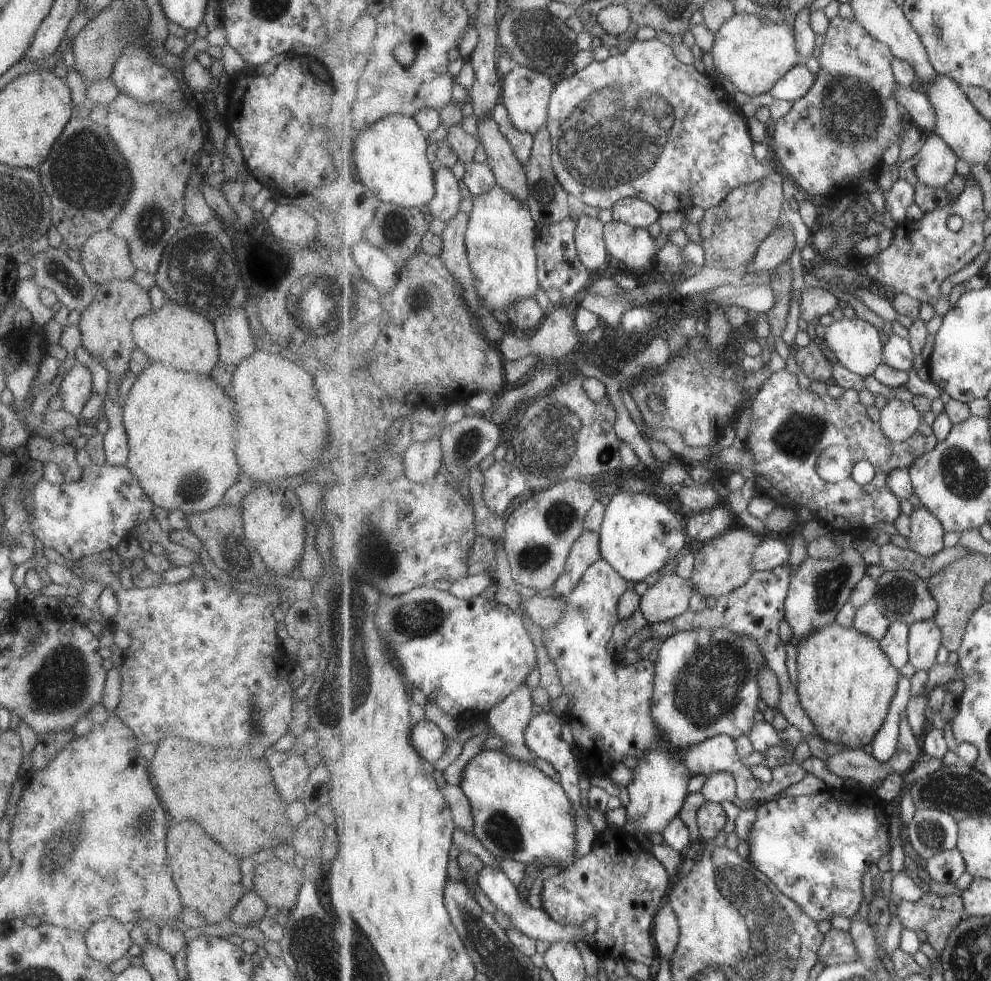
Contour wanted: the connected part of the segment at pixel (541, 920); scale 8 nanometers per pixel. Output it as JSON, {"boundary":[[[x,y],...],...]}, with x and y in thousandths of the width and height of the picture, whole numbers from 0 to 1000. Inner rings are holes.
{"boundary":[[[489,883],[487,887],[484,888],[482,901],[487,911],[492,914],[499,926],[512,933],[517,944],[531,955],[534,955],[534,957],[539,957],[540,959],[554,959],[556,961],[575,958],[578,961],[596,959],[596,962],[601,958],[603,944],[600,940],[593,940],[586,943],[566,943],[562,941],[549,927],[538,926],[538,924],[532,922],[531,917],[528,917],[528,914],[524,911],[522,903],[516,899],[516,895],[503,884]]]}

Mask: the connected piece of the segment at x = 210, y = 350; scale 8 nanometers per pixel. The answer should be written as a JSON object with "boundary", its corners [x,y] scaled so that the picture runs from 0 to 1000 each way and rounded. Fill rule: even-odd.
{"boundary":[[[171,308],[161,316],[153,316],[151,320],[139,323],[133,329],[132,335],[136,354],[141,356],[152,370],[161,370],[166,376],[181,377],[183,380],[201,379],[201,382],[205,382],[211,381],[220,369],[220,352],[214,329],[187,312]]]}

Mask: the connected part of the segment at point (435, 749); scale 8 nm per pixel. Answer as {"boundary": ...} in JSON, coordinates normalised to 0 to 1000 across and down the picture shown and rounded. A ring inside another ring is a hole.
{"boundary":[[[430,734],[421,738],[416,754],[424,771],[436,779],[447,773],[453,764],[452,752],[447,748],[447,744],[441,738]]]}

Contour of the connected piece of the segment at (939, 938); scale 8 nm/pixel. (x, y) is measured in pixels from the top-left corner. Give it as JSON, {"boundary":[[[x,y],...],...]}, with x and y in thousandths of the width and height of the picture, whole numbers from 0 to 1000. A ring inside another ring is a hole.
{"boundary":[[[935,909],[926,919],[909,917],[903,931],[909,936],[910,944],[919,949],[930,947],[936,952],[937,961],[949,972],[957,963],[962,948],[974,936],[971,913],[946,913]]]}

